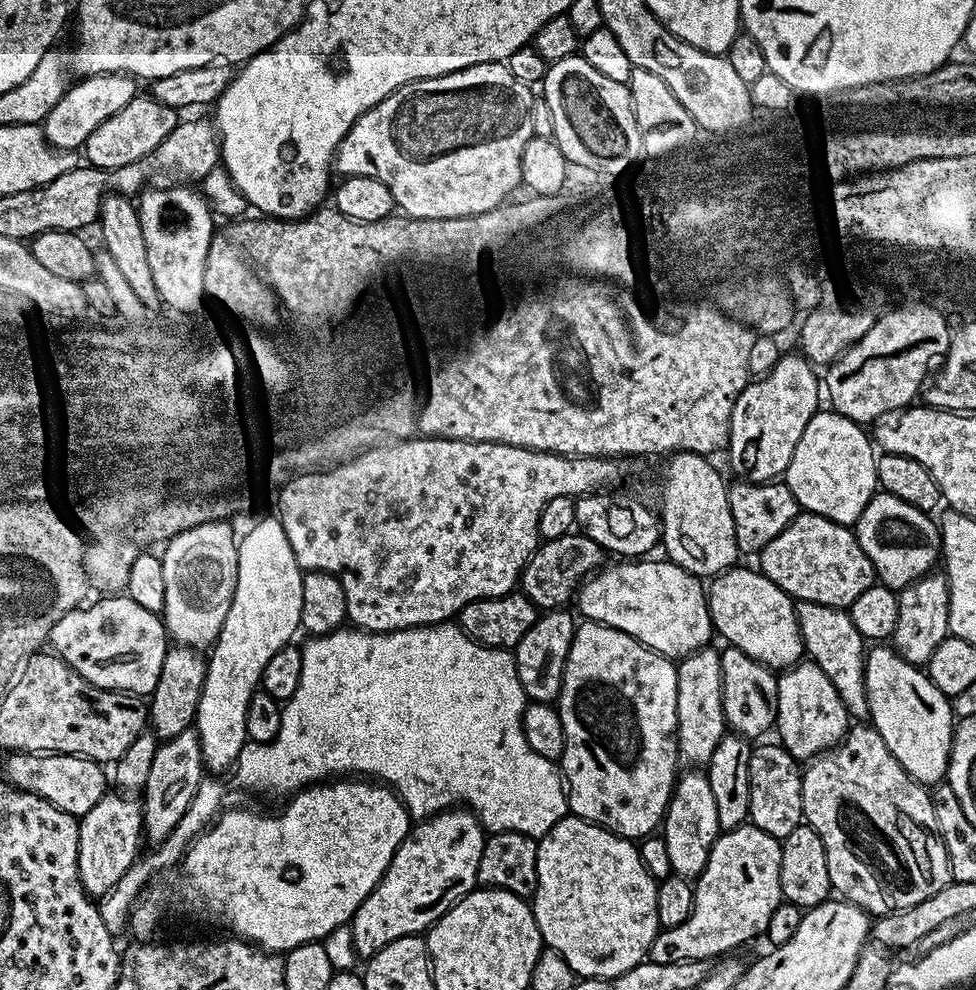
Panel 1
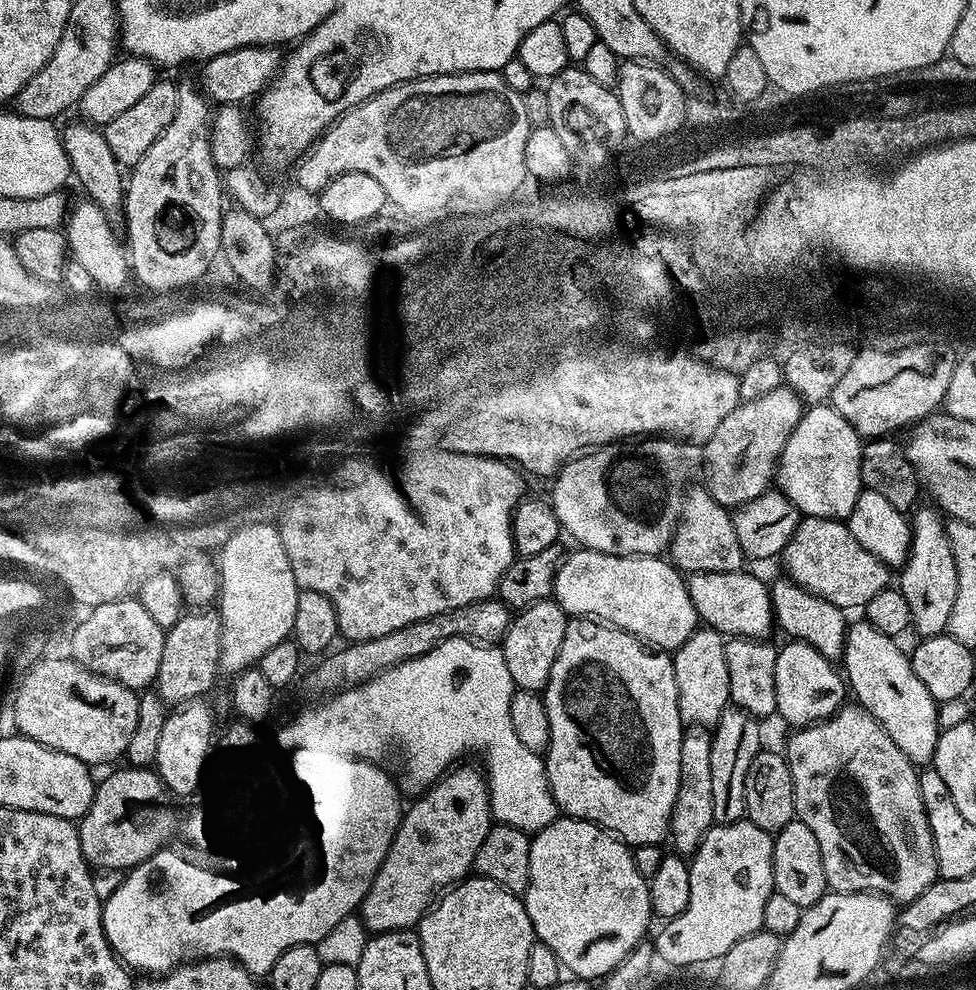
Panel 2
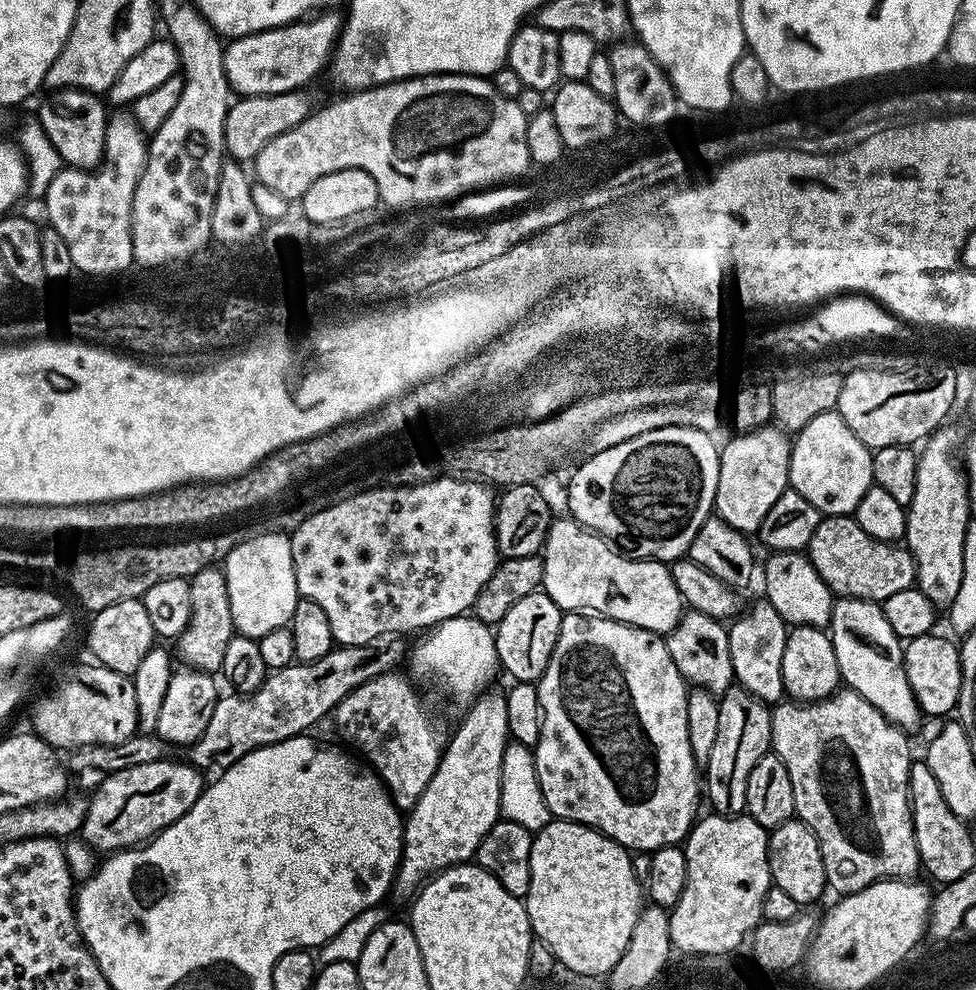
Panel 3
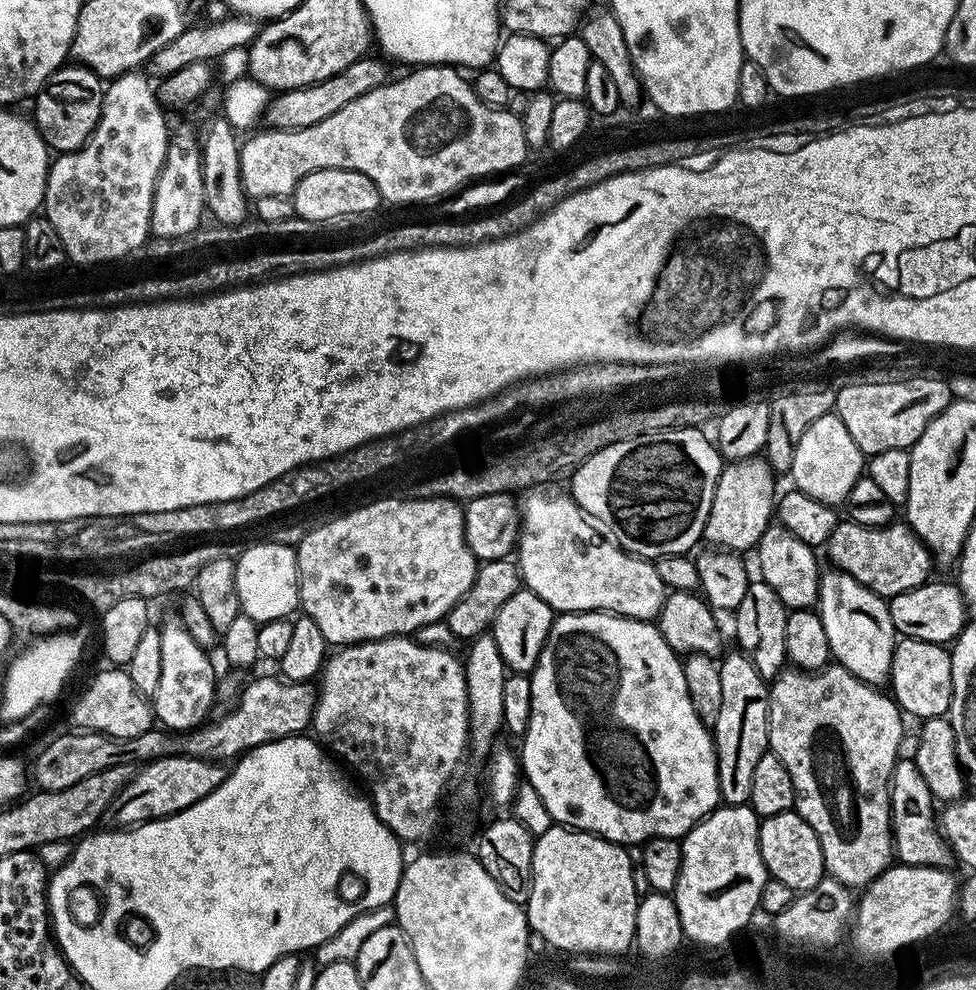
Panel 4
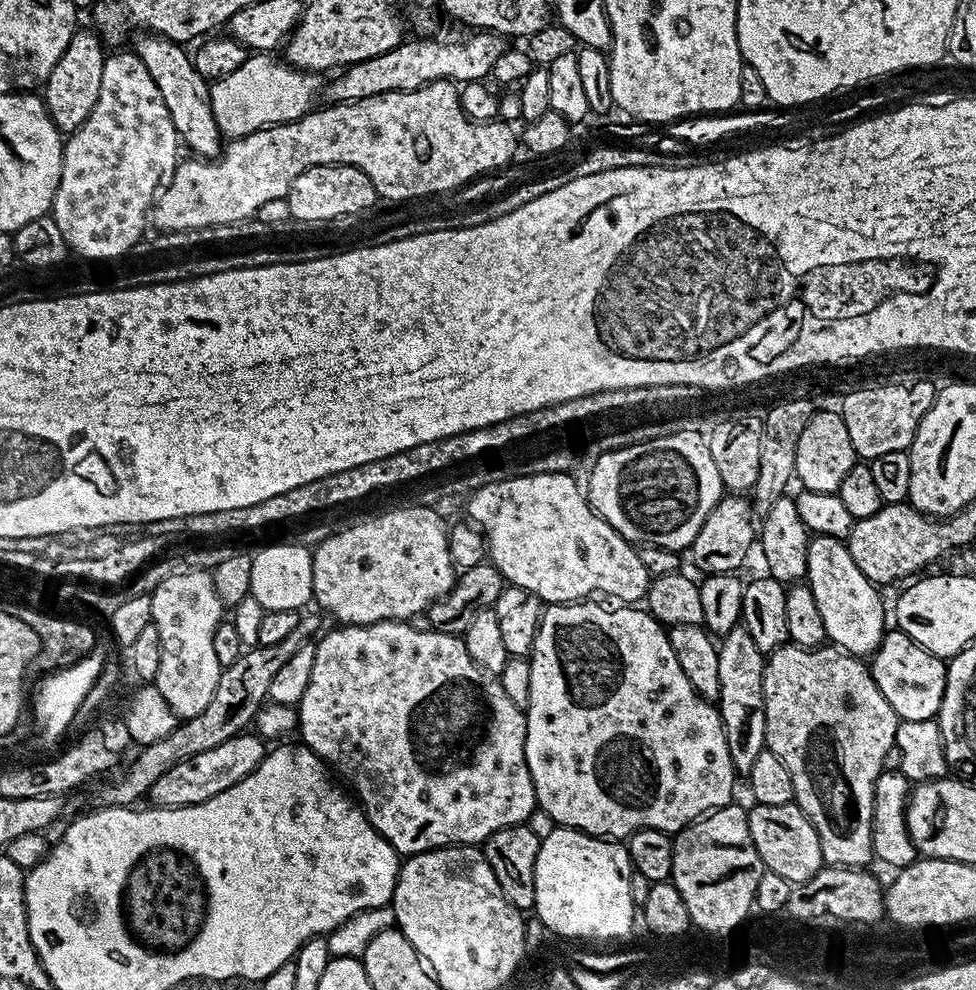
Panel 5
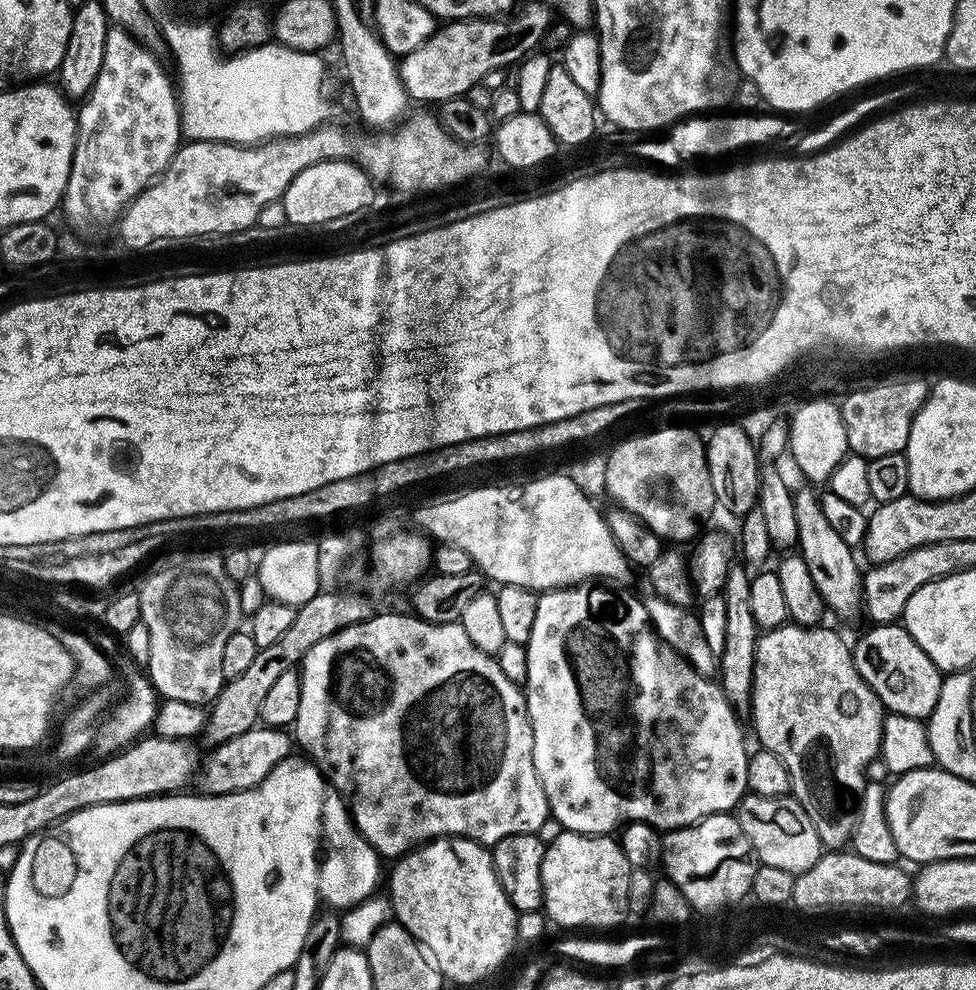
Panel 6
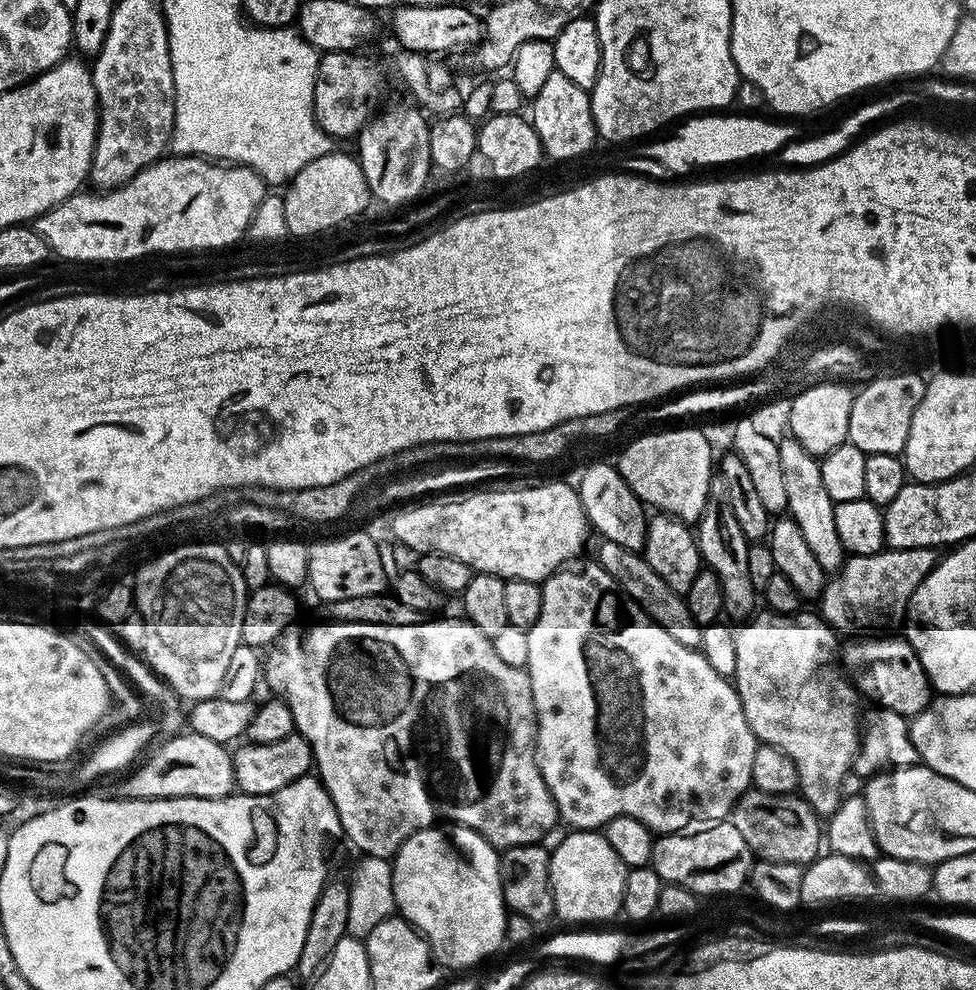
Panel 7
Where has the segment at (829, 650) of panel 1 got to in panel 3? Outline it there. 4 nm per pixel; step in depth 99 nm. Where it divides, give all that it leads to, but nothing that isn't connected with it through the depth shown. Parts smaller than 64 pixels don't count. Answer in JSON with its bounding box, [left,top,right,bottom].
[762,551,834,629]

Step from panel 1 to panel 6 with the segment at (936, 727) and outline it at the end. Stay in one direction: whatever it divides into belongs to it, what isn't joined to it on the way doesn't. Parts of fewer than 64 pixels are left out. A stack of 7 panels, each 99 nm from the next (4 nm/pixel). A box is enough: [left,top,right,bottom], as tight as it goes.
[794,487,862,620]

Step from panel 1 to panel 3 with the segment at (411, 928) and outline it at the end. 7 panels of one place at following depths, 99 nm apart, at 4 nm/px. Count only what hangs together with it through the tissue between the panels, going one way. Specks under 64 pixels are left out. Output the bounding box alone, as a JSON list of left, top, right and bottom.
[394,691,510,901]

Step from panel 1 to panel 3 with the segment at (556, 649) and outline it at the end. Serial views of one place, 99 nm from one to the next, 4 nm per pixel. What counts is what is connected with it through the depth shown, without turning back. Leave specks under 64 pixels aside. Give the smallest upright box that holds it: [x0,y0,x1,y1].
[494,590,565,682]

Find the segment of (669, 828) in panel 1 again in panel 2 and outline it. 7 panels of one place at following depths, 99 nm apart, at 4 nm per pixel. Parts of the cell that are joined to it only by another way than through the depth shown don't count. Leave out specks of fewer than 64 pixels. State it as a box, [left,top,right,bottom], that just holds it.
[670,726,714,858]

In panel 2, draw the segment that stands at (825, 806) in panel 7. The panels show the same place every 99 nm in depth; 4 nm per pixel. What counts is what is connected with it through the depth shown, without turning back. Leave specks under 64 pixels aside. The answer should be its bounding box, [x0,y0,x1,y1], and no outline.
[786,702,938,902]

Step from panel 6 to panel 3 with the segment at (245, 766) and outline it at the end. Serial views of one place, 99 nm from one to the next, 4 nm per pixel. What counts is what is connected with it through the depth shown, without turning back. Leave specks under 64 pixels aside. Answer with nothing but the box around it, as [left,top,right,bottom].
[82,758,206,854]

